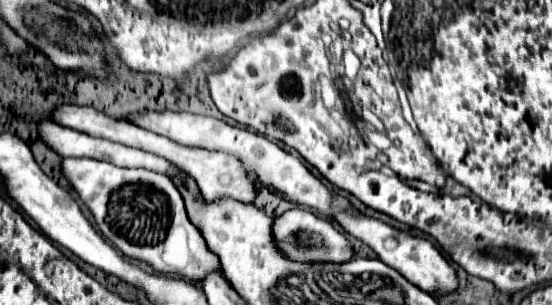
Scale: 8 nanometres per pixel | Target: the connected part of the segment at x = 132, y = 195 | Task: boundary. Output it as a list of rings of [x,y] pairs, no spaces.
[[[63,159],[61,171],[67,183],[77,191],[87,209],[93,213],[101,235],[113,247],[117,247],[125,257],[149,263],[157,273],[177,275],[179,279],[187,279],[193,283],[201,283],[203,277],[207,277],[209,271],[213,269],[223,275],[219,257],[209,251],[205,239],[201,237],[197,227],[193,227],[193,223],[189,221],[181,193],[165,175],[147,169],[123,169],[107,161],[95,161],[95,159]]]

